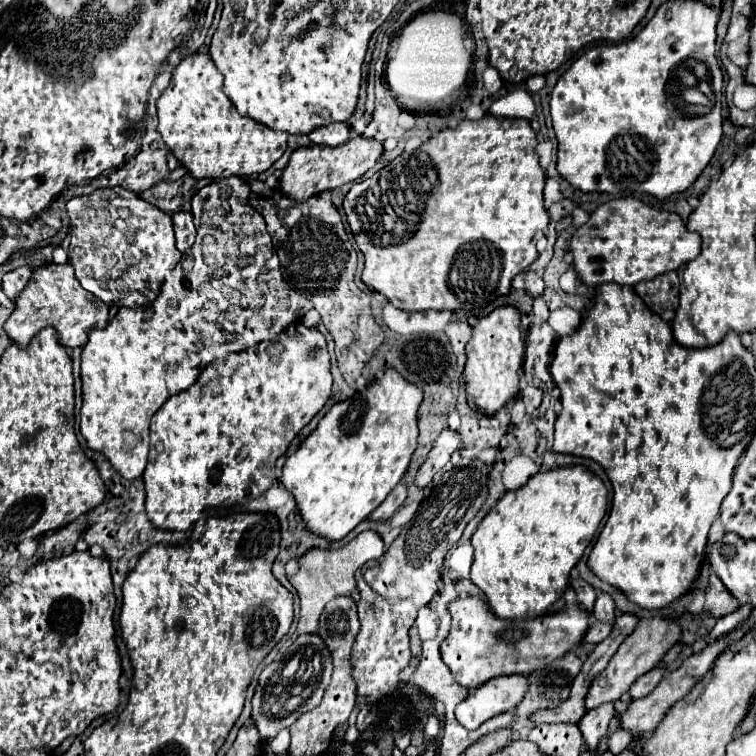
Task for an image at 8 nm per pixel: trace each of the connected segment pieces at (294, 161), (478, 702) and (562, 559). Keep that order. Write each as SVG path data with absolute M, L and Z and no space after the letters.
M356 135L348 139L344 145L338 147L328 147L328 145L310 145L310 147L300 147L290 155L290 161L280 177L280 191L288 195L290 199L304 201L312 195L318 195L328 189L336 189L344 183L360 179L368 169L372 169L380 155L384 153L384 145L376 139L368 139L362 135Z
M506 675L492 679L478 687L468 699L464 699L456 707L456 719L466 729L476 729L490 717L512 711L526 695L528 683L530 681L526 675Z
M582 465L540 471L518 489L512 489L496 503L496 507L480 521L472 535L474 563L470 579L486 595L492 611L502 619L526 619L542 615L556 603L568 587L570 571L580 561L584 549L592 541L602 517L606 515L608 491L598 475Z

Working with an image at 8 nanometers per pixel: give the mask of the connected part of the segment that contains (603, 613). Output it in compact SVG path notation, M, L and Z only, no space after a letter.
M598 593L596 605L594 605L594 617L602 619L602 621L612 621L614 615L614 601L610 601L610 597L606 597L606 593Z

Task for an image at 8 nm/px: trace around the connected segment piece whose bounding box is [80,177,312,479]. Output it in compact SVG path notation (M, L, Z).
M226 177L202 187L192 201L198 231L196 241L182 255L170 277L166 277L154 303L120 307L108 327L104 331L92 331L86 347L82 347L80 375L84 405L80 411L80 433L90 449L104 453L112 467L126 479L140 477L148 463L150 417L168 397L188 389L198 379L198 373L204 369L200 365L274 339L312 309L308 299L286 285L278 255L272 249L272 237L264 217L250 205L250 193L250 185L240 177Z

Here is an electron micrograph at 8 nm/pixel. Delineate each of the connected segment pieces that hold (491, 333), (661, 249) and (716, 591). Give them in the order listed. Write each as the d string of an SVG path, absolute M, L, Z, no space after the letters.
M502 305L490 311L474 325L474 335L466 345L466 397L468 405L484 415L492 415L502 409L512 397L518 395L520 369L524 361L526 339L520 331L520 311L514 305Z
M622 197L602 203L584 227L570 241L574 269L582 283L596 287L616 281L618 285L636 285L640 281L674 271L700 253L700 235L686 229L682 217L674 211L658 211L636 197Z
M712 573L708 587L706 587L706 603L704 603L704 611L710 613L712 617L720 619L732 611L736 611L740 607L740 603L730 595L730 591L724 587L724 583Z

